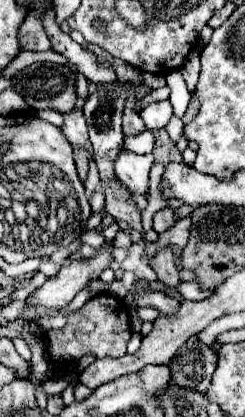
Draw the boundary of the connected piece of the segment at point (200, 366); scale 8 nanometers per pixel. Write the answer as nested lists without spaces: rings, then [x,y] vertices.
[[[192,337],[176,351],[176,357],[172,357],[168,363],[172,383],[180,385],[182,389],[198,389],[198,393],[206,393],[216,369],[216,361],[218,357],[212,347],[202,345]]]

